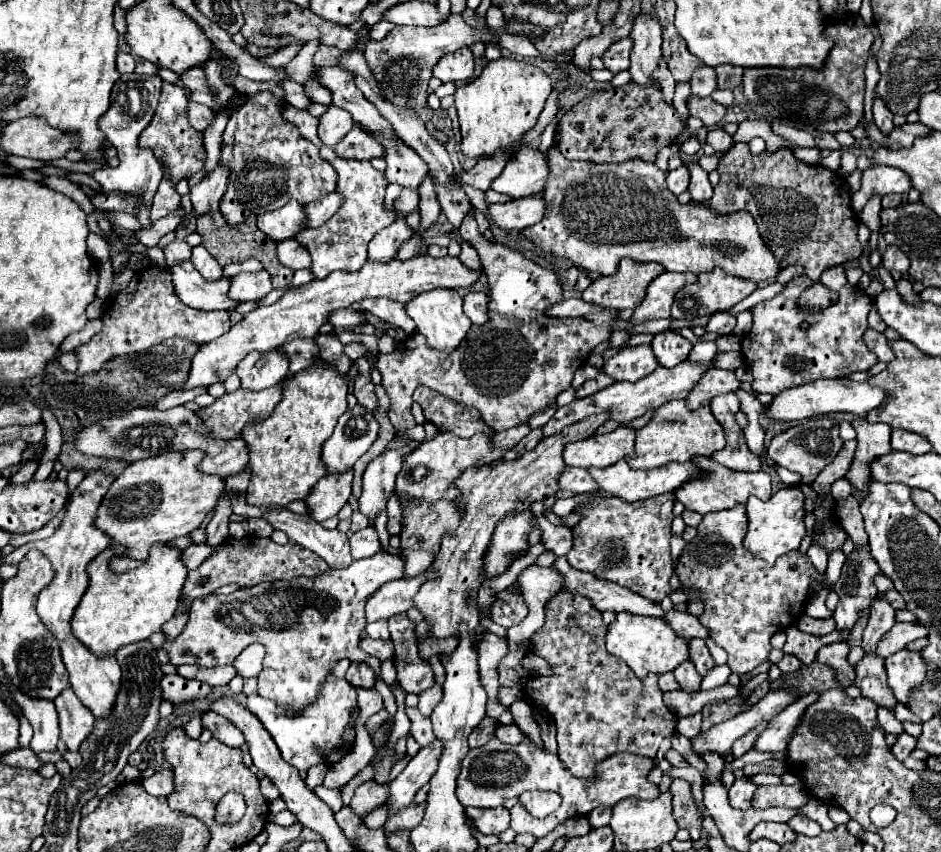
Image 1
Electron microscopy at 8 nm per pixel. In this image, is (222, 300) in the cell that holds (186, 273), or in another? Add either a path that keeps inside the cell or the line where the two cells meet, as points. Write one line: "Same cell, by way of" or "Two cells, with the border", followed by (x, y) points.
Same cell, by way of (200, 295)

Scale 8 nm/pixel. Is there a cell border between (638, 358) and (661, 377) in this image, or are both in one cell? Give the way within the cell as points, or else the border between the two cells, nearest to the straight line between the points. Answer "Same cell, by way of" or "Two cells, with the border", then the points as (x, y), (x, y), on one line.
Two cells, with the border (616, 382), (639, 381), (639, 379), (642, 379), (643, 377), (646, 377), (647, 375), (653, 373), (653, 371), (659, 365)

